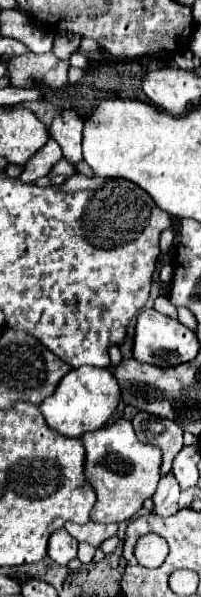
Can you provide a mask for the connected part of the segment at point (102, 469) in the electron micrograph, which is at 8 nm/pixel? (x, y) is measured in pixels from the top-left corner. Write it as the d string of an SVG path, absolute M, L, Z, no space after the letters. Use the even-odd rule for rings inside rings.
M119 419L117 423L97 429L93 433L85 433L83 435L83 445L85 445L85 475L91 481L95 493L97 493L97 503L91 511L91 521L95 523L121 523L121 521L129 521L143 505L145 499L149 499L155 489L157 483L161 479L161 451L157 451L157 447L153 445L143 445L139 443L139 439L135 437L133 425L127 419Z

